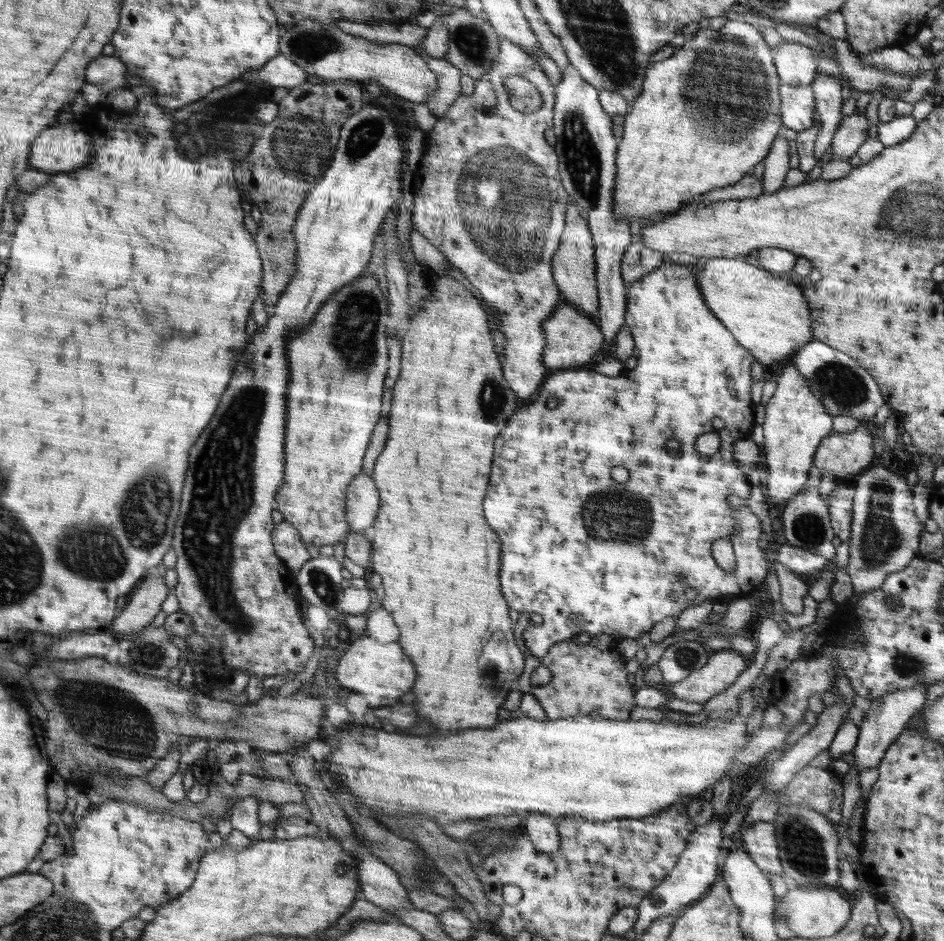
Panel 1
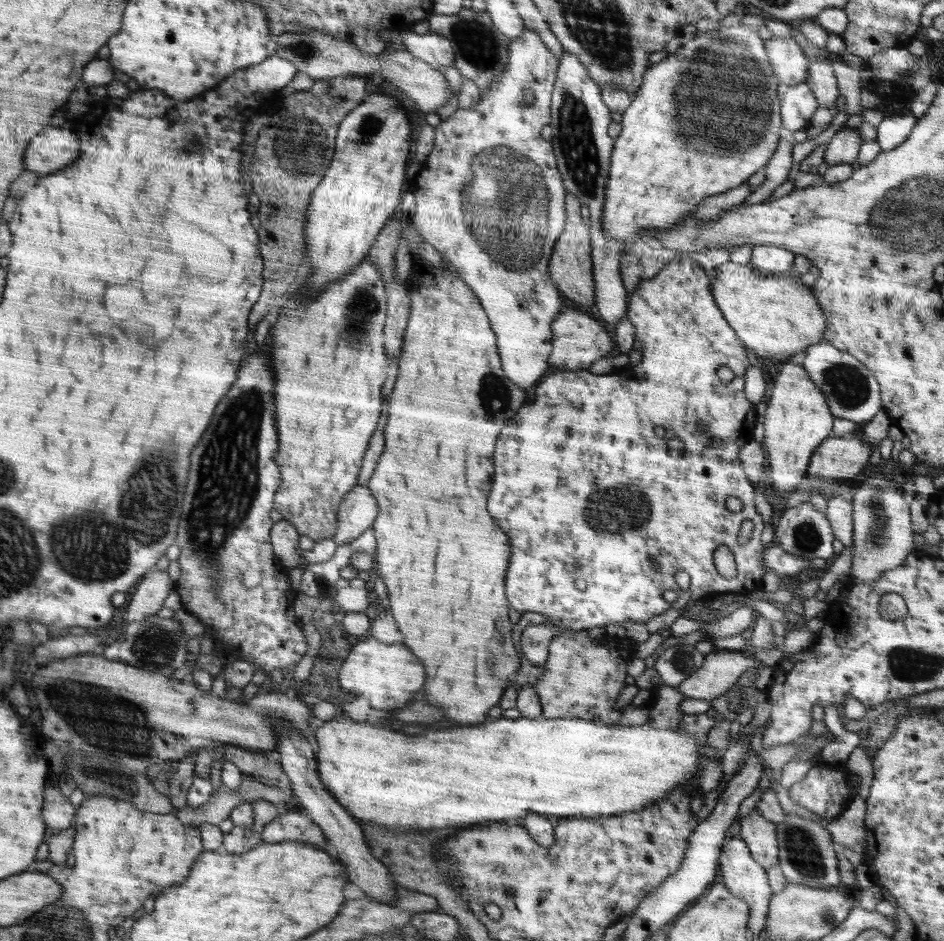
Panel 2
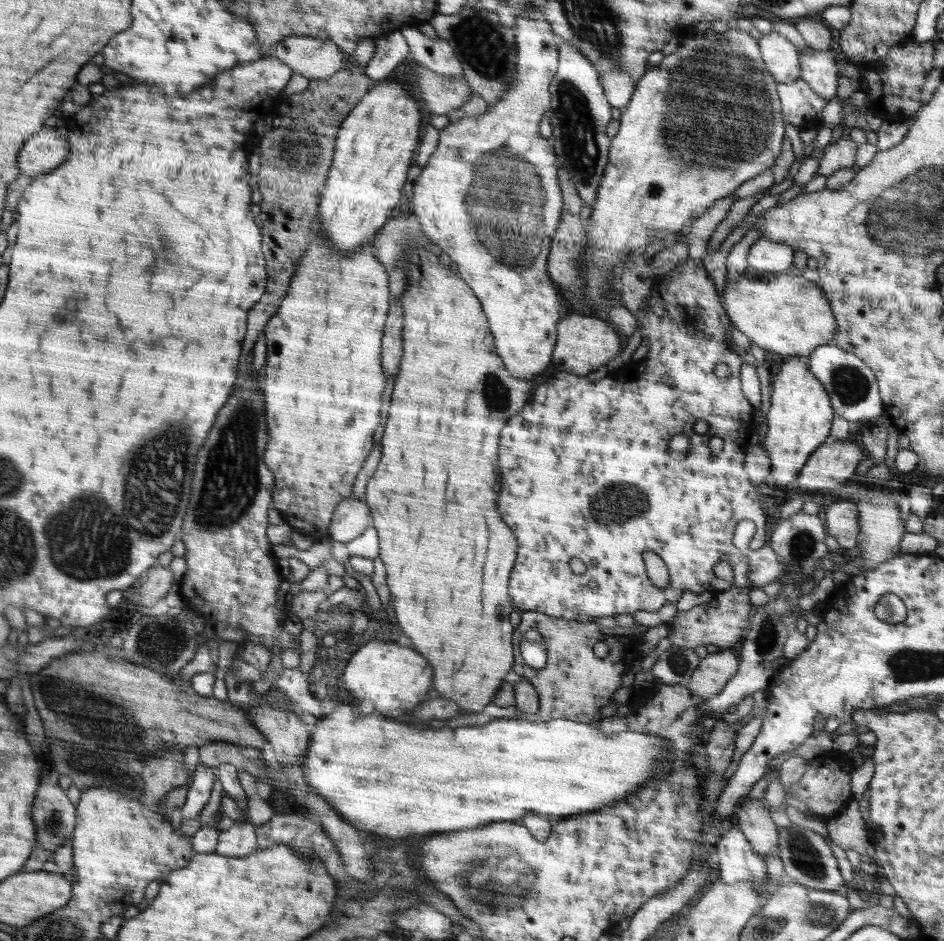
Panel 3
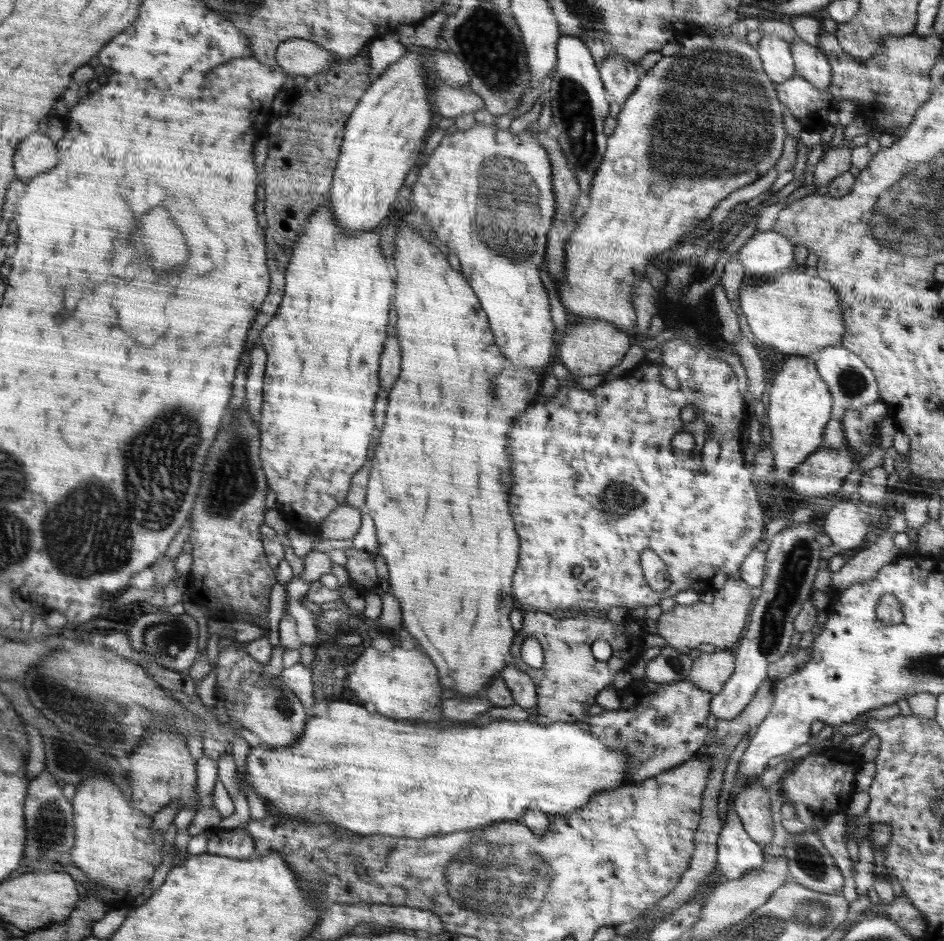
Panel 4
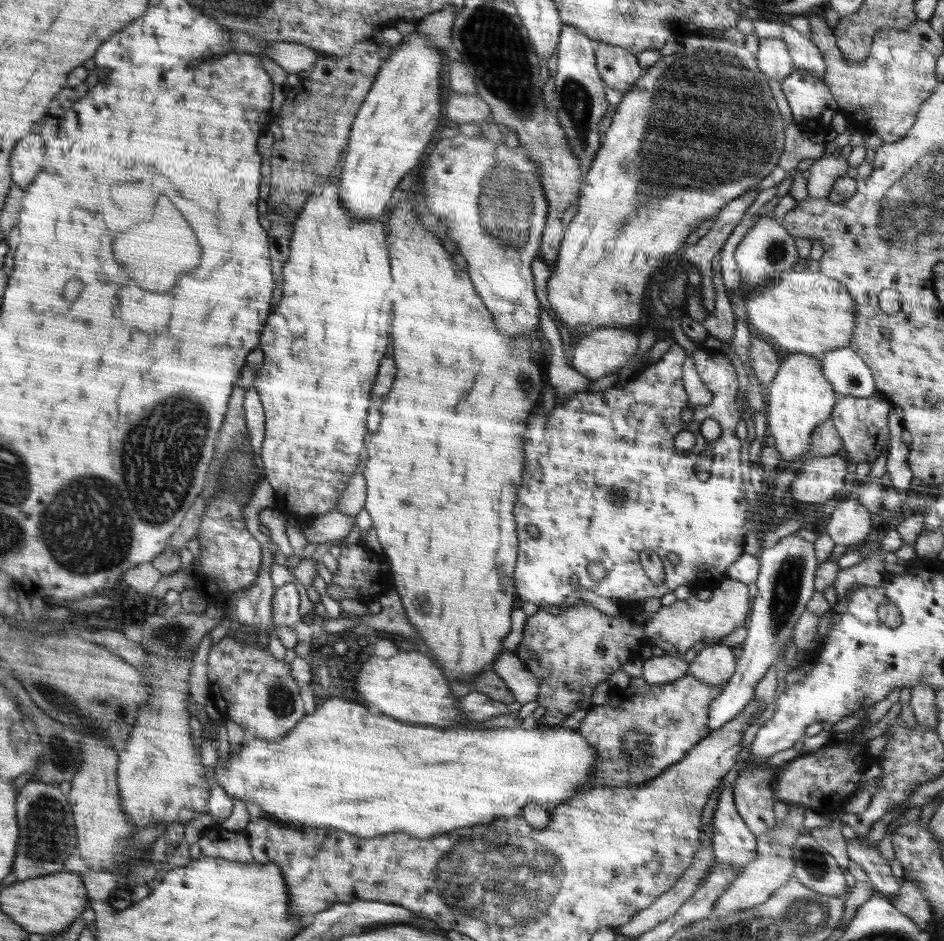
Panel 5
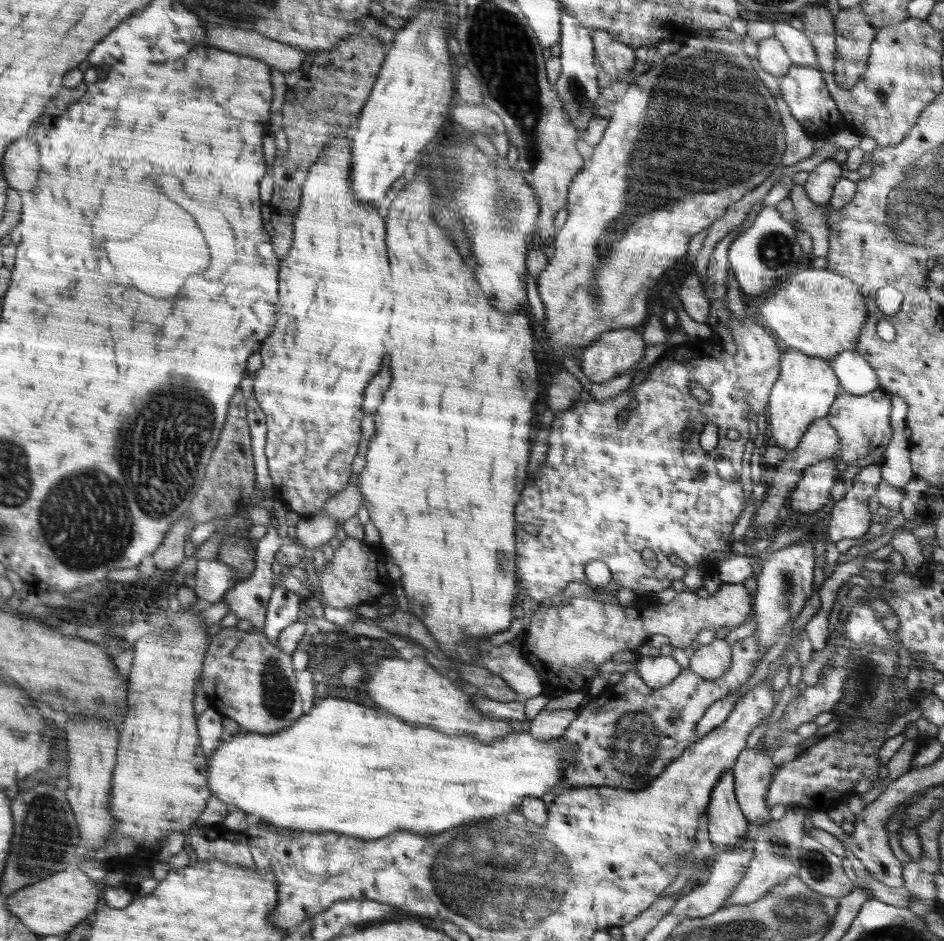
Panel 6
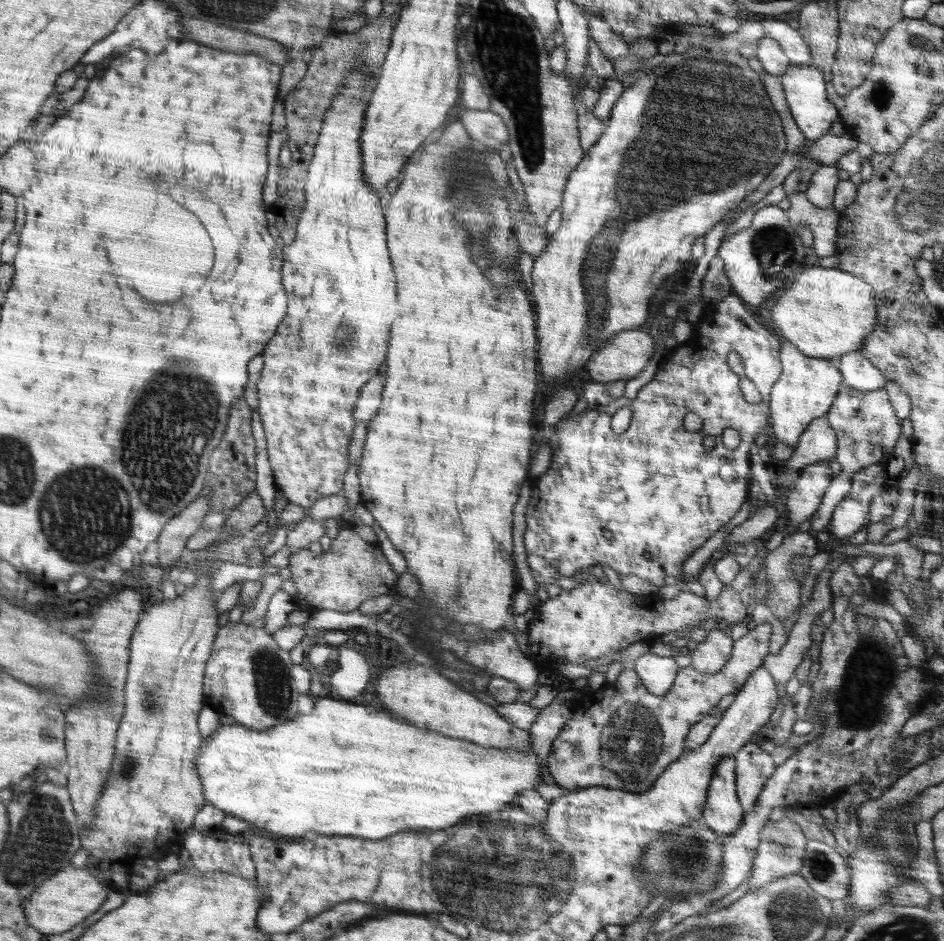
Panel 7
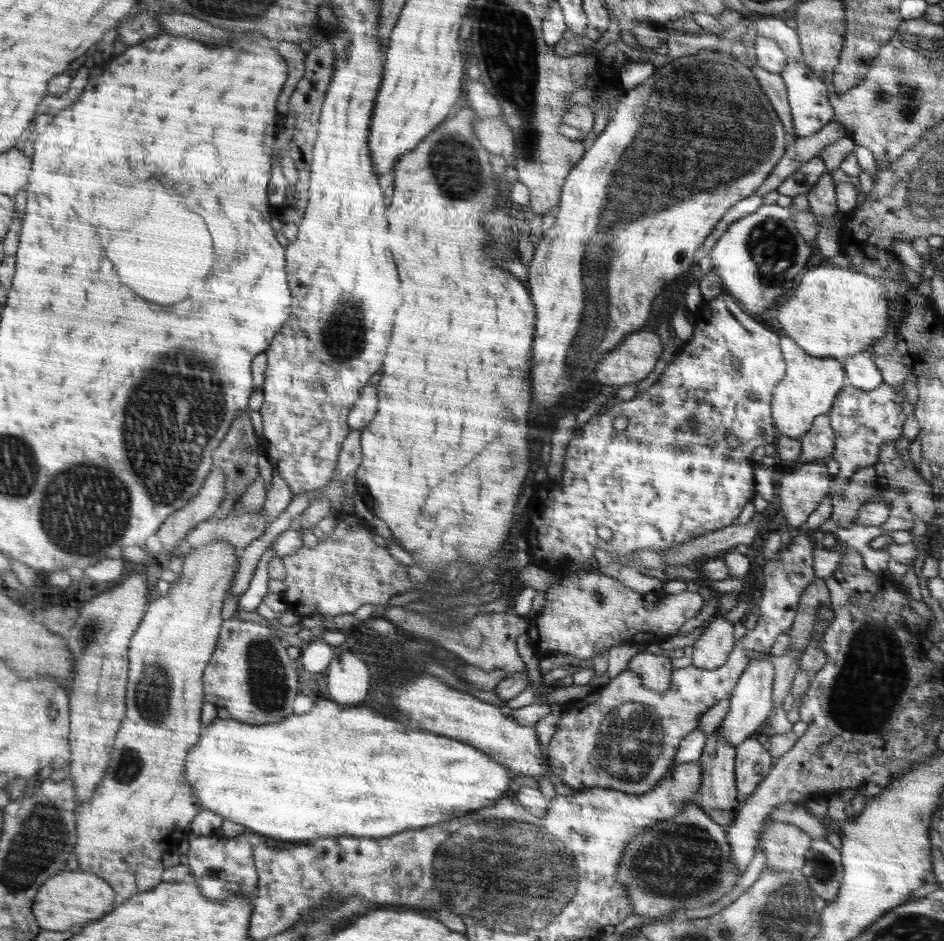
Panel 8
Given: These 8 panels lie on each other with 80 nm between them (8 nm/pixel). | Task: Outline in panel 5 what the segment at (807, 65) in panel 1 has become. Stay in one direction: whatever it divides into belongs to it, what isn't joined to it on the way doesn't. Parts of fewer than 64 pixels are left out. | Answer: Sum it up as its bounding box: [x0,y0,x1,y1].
[755,38,796,81]

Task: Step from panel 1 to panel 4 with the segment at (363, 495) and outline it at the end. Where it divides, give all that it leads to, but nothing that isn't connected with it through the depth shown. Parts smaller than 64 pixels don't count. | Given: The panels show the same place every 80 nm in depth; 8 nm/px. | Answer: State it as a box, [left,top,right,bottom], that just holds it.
[317,504,362,540]

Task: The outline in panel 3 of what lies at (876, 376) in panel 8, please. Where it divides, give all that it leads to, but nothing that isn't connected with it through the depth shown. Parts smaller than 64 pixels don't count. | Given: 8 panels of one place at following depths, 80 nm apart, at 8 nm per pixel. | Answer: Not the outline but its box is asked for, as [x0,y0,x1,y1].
[806,343,883,424]

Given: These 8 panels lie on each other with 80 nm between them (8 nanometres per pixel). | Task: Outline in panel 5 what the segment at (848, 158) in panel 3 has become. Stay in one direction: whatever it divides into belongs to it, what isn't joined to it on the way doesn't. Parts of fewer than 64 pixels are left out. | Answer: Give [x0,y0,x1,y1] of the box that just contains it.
[807,152,849,199]

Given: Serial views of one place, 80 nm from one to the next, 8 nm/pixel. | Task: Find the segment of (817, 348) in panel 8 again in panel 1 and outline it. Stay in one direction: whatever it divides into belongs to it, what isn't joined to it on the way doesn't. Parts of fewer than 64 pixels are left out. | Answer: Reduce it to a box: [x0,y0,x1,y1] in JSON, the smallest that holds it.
[694,258,814,365]

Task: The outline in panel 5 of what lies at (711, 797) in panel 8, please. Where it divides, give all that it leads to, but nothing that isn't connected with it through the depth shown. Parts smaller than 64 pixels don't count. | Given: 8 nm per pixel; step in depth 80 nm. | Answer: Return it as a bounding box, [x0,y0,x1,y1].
[712,787,758,872]

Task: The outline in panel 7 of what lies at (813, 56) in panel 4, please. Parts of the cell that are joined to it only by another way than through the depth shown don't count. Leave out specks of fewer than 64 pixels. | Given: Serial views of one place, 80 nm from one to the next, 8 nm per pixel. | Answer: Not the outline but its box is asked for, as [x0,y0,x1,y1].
[761,18,810,65]

